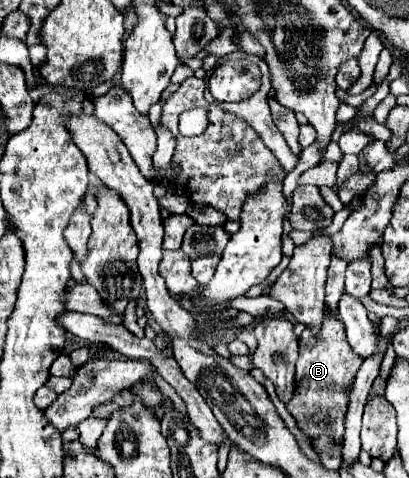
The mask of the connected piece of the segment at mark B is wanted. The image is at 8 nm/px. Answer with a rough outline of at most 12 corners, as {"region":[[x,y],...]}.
{"region":[[330,312],[304,330],[286,406],[304,434],[342,440],[360,356]]}

